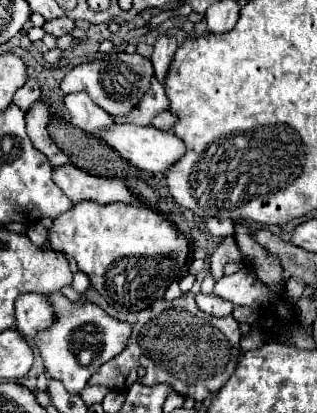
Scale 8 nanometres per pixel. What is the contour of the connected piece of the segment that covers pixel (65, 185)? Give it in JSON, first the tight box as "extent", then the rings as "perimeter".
{"extent":[52,163,142,205],"perimeter":[[[72,163],[56,167],[52,173],[54,183],[70,197],[72,203],[94,201],[94,203],[114,203],[122,201],[128,205],[142,205],[138,197],[120,181],[110,177],[90,175]]]}

